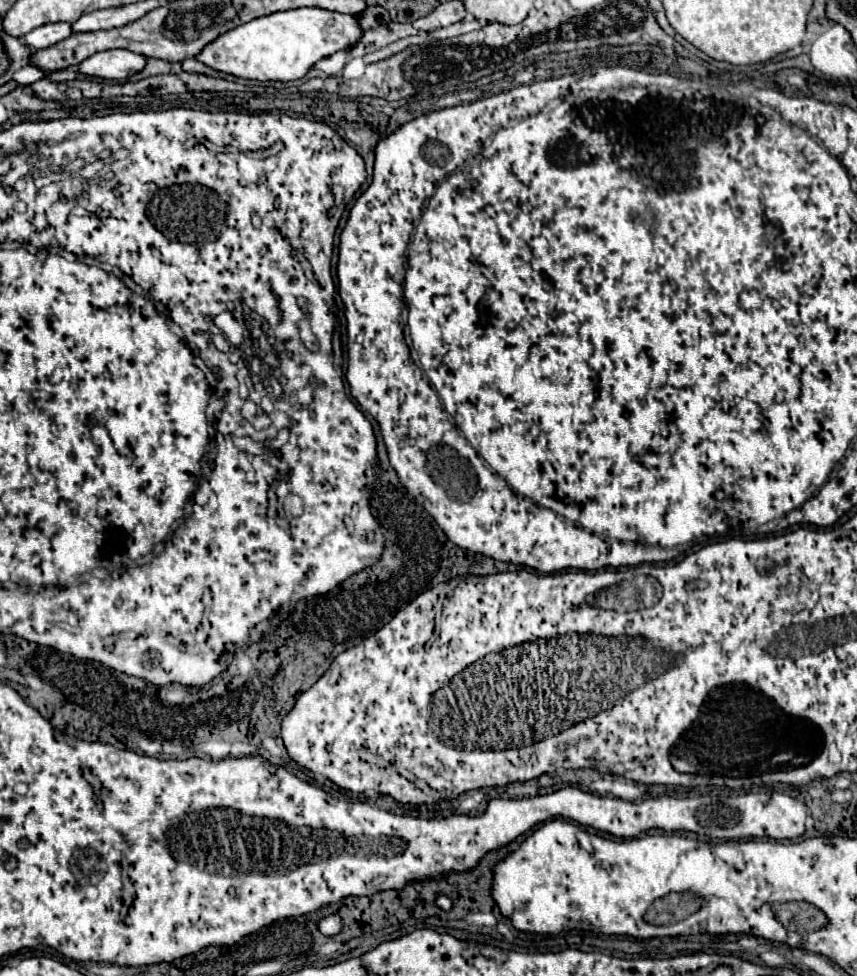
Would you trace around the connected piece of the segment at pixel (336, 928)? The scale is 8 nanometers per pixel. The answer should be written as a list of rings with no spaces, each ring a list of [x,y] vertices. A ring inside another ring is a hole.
[[[331,914],[319,922],[319,930],[325,936],[335,936],[341,932],[341,928],[343,928],[343,924],[341,924],[341,918],[337,914]]]

